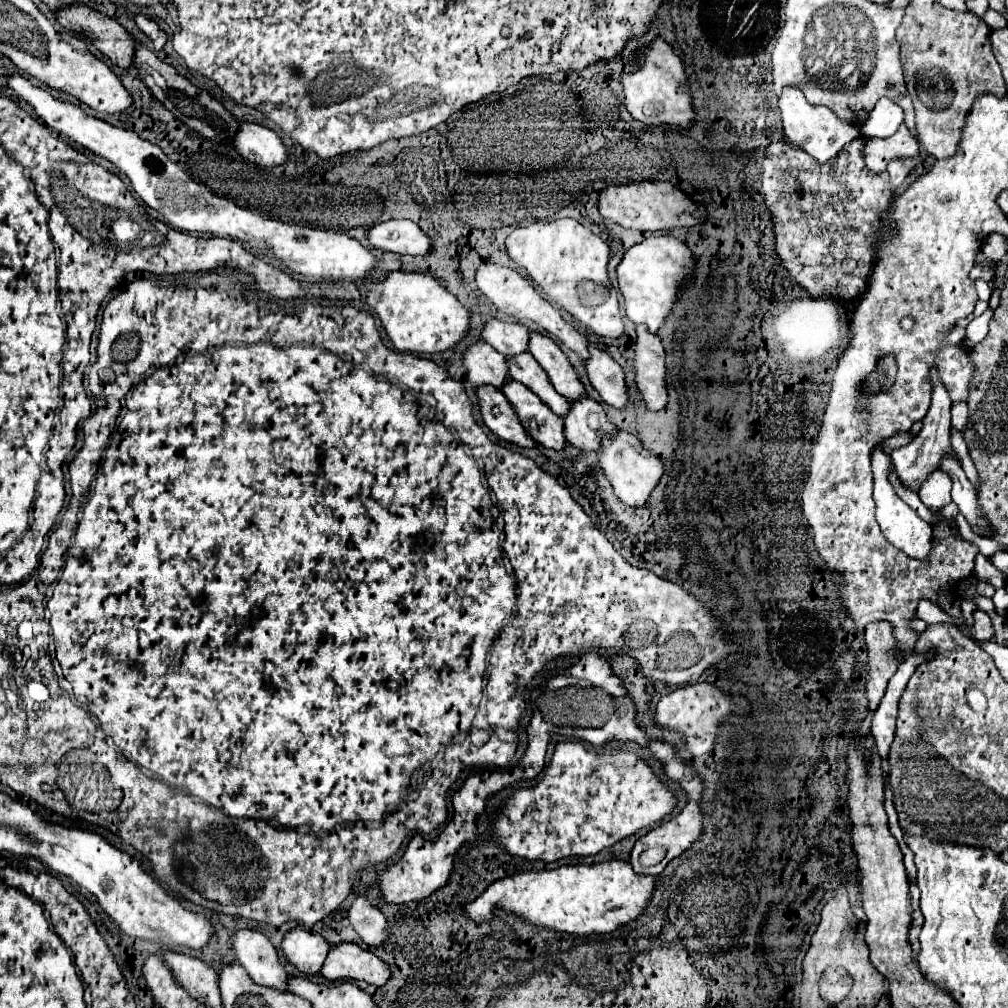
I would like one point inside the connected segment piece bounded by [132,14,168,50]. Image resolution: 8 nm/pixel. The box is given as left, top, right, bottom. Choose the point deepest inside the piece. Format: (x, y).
(145, 23)

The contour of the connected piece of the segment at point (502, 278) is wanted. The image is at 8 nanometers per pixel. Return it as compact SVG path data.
M482 264L482 266L478 268L478 272L476 272L476 284L478 284L478 288L482 290L482 294L486 294L486 296L492 300L492 304L494 304L500 312L504 312L504 314L508 314L508 316L514 316L514 318L518 318L518 320L528 318L528 320L536 322L546 334L556 336L564 346L568 346L572 352L576 352L582 360L588 360L588 358L590 358L586 338L584 338L574 326L570 326L570 324L560 316L560 310L558 310L556 306L552 306L546 298L542 298L542 296L534 290L534 286L532 286L522 274L518 274L516 270L504 268L504 266L498 266L498 264Z

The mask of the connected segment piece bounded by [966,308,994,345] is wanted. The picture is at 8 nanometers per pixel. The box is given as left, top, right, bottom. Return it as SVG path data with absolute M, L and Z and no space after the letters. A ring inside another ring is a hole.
M988 308L981 316L974 318L966 327L966 336L975 345L986 337L993 314L994 312Z

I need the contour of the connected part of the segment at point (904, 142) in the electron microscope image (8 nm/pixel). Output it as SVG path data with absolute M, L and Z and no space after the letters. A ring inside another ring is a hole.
M902 124L896 134L888 138L864 138L864 162L872 172L884 172L892 158L908 158L918 154L918 140Z

